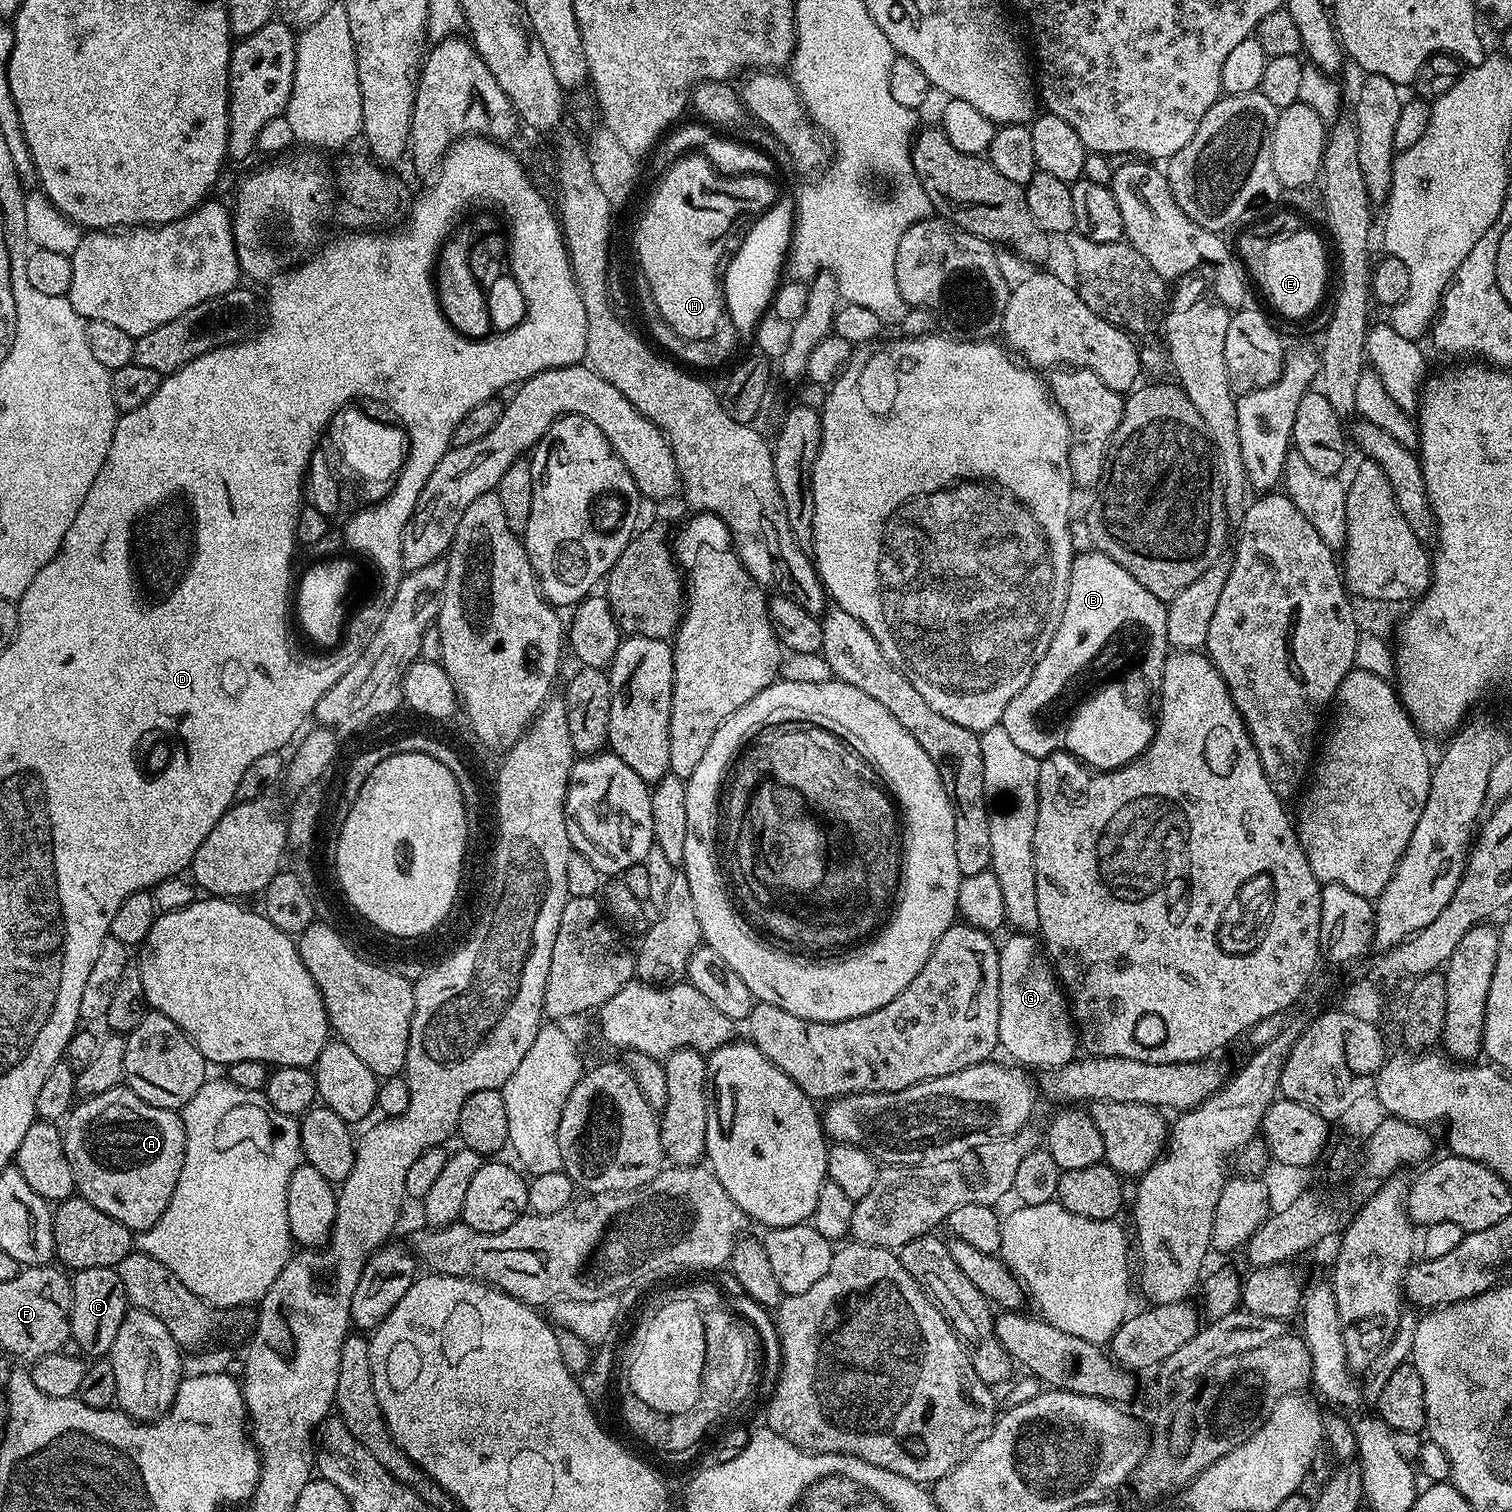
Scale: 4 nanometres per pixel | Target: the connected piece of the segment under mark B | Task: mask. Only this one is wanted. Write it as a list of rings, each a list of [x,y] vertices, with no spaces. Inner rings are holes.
[[[1089,550],[1073,555],[1072,569],[1068,579],[1068,597],[1062,610],[1062,618],[1058,622],[1058,630],[1046,650],[1046,654],[1038,662],[1034,674],[1030,674],[1030,682],[1010,698],[1010,706],[1006,706],[1002,726],[1010,739],[1026,754],[1036,752],[1036,728],[1032,728],[1032,712],[1052,696],[1052,692],[1065,691],[1068,683],[1091,662],[1099,657],[1100,644],[1104,644],[1104,636],[1120,624],[1120,620],[1140,620],[1148,632],[1163,641],[1166,637],[1166,618],[1168,609],[1165,601],[1154,598],[1142,582],[1138,582],[1125,568],[1118,566],[1114,558],[1105,552]]]

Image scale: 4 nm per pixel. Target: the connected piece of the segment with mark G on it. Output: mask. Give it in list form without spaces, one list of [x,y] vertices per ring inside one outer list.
[[[1015,933],[999,949],[1001,1049],[1030,1066],[1053,1068],[1071,1063],[1078,1052],[1078,1034],[1069,1001],[1041,943],[1033,935]]]

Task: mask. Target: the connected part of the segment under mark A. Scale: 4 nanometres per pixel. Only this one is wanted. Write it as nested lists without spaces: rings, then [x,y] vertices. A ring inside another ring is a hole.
[[[121,1086],[106,1090],[106,1094],[81,1099],[67,1117],[62,1135],[64,1153],[74,1174],[75,1191],[86,1202],[90,1202],[90,1206],[102,1210],[102,1214],[111,1220],[122,1222],[122,1226],[126,1226],[133,1234],[145,1232],[154,1226],[154,1222],[158,1222],[158,1218],[162,1218],[178,1186],[186,1154],[186,1130],[179,1111],[150,1106],[150,1102],[142,1102],[138,1094]]]

